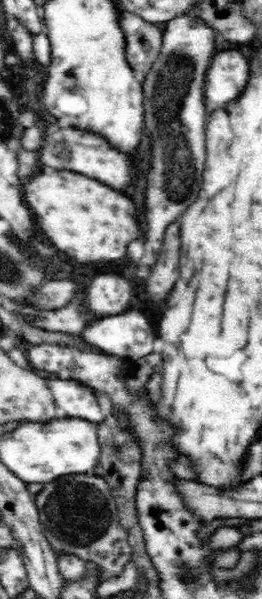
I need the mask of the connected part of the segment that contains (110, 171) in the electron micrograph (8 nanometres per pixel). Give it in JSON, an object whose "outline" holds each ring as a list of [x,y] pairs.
{"outline":[[[78,127],[75,129],[59,129],[51,135],[45,137],[45,147],[38,150],[39,159],[43,165],[49,165],[53,169],[67,169],[67,171],[77,171],[85,173],[87,177],[93,177],[97,181],[105,181],[105,185],[113,185],[113,189],[119,189],[127,183],[133,181],[135,167],[127,161],[123,153],[117,149],[111,149],[104,137],[97,137],[98,133],[85,131]]]}

